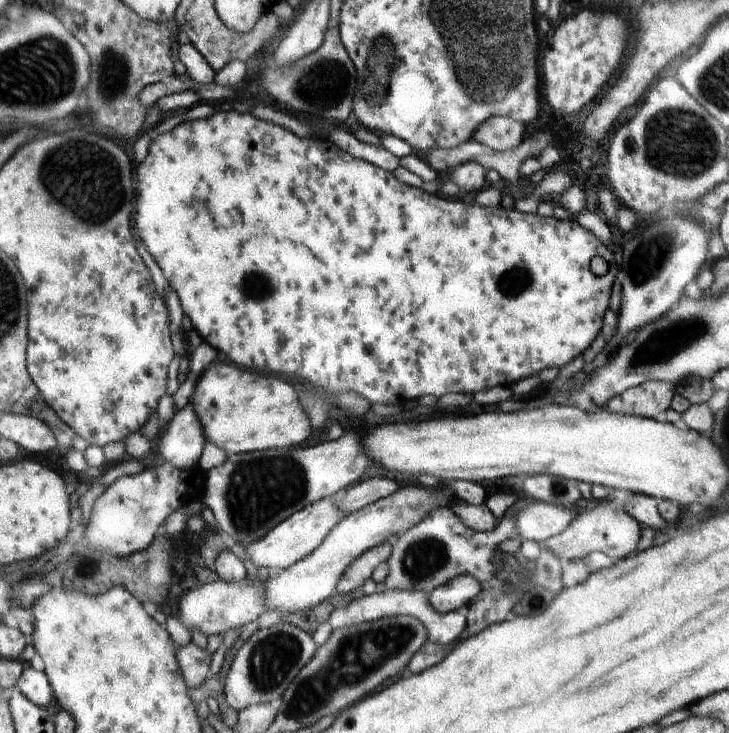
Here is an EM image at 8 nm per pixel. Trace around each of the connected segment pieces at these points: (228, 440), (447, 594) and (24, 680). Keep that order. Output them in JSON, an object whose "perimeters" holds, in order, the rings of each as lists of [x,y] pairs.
{"perimeters":[[[[216,361],[198,376],[190,402],[204,438],[224,449],[227,455],[235,455],[298,446],[310,436],[309,421],[298,401],[298,390],[274,376],[262,376]]],[[[460,575],[428,595],[430,606],[440,614],[464,611],[482,586],[472,575]]],[[[24,664],[16,687],[32,704],[40,708],[53,708],[54,696],[44,671],[38,671],[29,664]]]]}

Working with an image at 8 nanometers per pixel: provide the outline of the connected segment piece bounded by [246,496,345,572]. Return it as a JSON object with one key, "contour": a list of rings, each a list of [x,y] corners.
{"contour":[[[336,496],[326,497],[291,514],[267,532],[266,536],[251,544],[246,554],[252,557],[256,567],[266,566],[273,572],[286,570],[300,562],[313,553],[326,535],[345,517],[345,512],[337,505],[336,499]]]}

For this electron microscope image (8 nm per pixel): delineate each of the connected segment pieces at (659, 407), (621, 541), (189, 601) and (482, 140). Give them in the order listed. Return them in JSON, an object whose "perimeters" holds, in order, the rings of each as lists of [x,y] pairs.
{"perimeters":[[[[648,381],[611,398],[604,407],[616,414],[636,415],[664,423],[665,412],[675,394],[676,386],[670,381]]],[[[609,501],[603,506],[594,508],[594,510],[588,510],[588,512],[582,510],[564,532],[546,539],[545,547],[553,552],[559,560],[586,559],[587,555],[592,552],[602,552],[608,558],[616,561],[634,554],[636,544],[640,540],[641,529],[642,526],[635,518]]],[[[244,577],[242,580],[225,583],[216,580],[210,584],[198,586],[194,592],[186,592],[180,597],[178,618],[188,627],[198,626],[207,636],[228,632],[233,628],[238,628],[256,621],[257,618],[266,610],[265,593],[267,584],[258,578]]],[[[498,115],[482,121],[482,124],[472,131],[470,140],[496,152],[514,150],[516,144],[519,145],[523,141],[524,127],[524,122],[516,122],[513,118]]]]}

